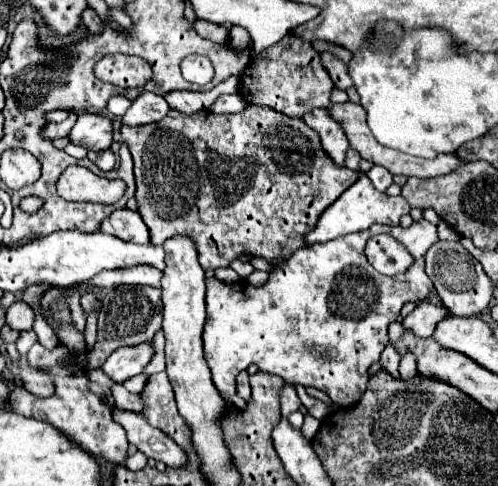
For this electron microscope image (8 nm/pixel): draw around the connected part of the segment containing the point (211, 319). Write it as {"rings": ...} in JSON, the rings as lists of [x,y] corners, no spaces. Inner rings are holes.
{"rings":[[[425,219],[415,221],[411,227],[373,225],[367,231],[297,249],[289,259],[273,267],[267,283],[261,287],[253,287],[247,281],[225,285],[215,277],[207,279],[207,320],[203,330],[203,347],[215,387],[221,393],[233,395],[237,373],[255,363],[259,371],[279,375],[287,383],[301,383],[303,387],[315,387],[327,393],[327,397],[339,407],[357,403],[367,387],[369,367],[379,361],[383,347],[389,343],[387,327],[399,317],[399,311],[407,301],[423,301],[433,291],[433,283],[425,273],[425,253],[433,243],[437,243],[437,239],[437,227]],[[377,233],[393,235],[411,251],[415,263],[405,273],[397,277],[385,277],[369,265],[363,249],[369,237]]]}

